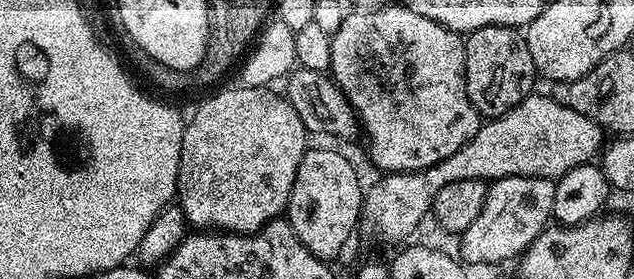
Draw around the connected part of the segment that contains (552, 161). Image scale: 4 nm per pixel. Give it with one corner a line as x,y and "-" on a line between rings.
532,92
531,96
525,98
517,107
500,117
492,117
484,120
479,126
477,135
461,147
461,151
453,151
449,159
437,163
433,167
423,169
419,173
388,173
380,176
379,182
372,189
368,188
363,195
363,212
361,214
362,228
367,228
379,241
403,241
406,242
411,232
418,227
431,211
433,199
437,199
437,191
441,187
449,187
449,183
457,183
465,179
474,181
493,182
499,177
550,177
558,179
565,176
571,169
578,165
588,164
591,157
604,148
603,141
604,126
589,119
585,115
577,115
569,107
557,103
554,96
542,97

